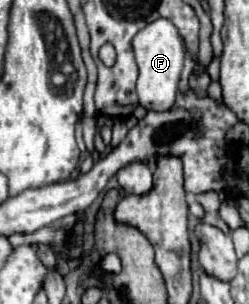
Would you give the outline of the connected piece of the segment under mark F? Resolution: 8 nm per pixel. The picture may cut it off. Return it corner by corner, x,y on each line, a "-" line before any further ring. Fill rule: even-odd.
159,18
137,32
137,36
133,38
133,48
135,48
135,58
139,64
139,78
137,78
139,104
145,110
157,110
157,112
169,110
175,104
177,82
185,62
185,50
177,34
177,28
173,26
173,22

